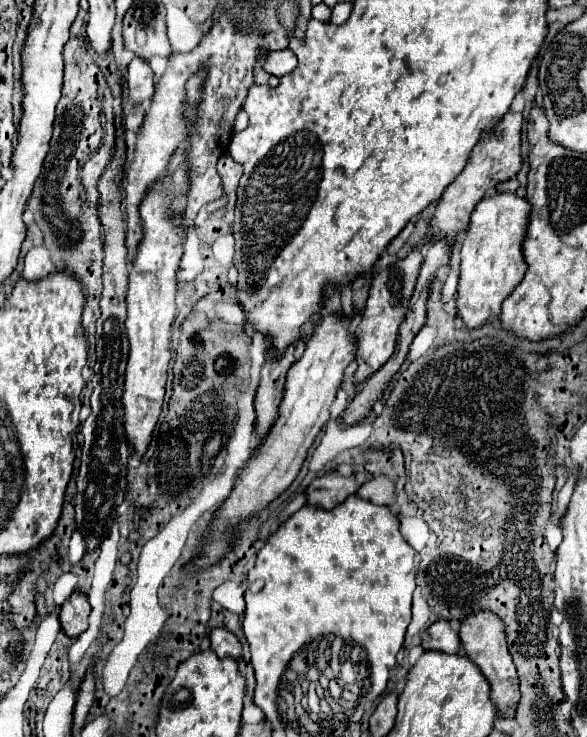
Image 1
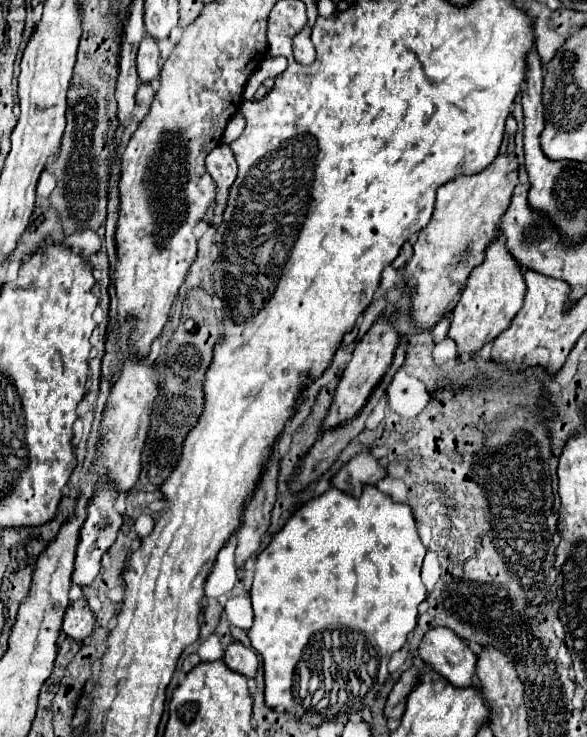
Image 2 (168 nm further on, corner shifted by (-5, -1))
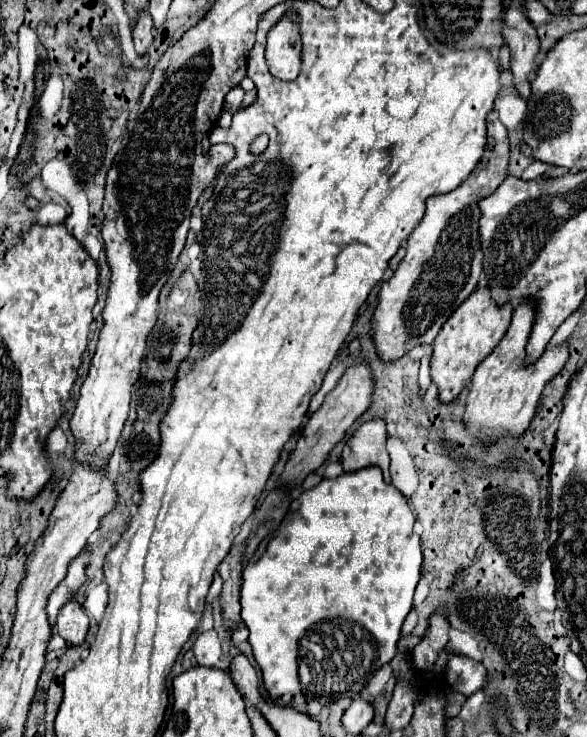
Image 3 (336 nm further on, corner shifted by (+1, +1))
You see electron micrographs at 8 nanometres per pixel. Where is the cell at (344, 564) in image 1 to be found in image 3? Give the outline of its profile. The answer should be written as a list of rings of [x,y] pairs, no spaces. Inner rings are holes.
[[[375,468],[347,472],[347,474],[341,474],[333,480],[321,480],[315,488],[303,492],[299,498],[295,498],[291,502],[289,514],[285,516],[285,520],[279,526],[279,530],[275,532],[275,536],[267,542],[265,550],[259,556],[255,556],[253,560],[249,560],[247,566],[243,568],[241,618],[249,628],[249,644],[253,648],[255,660],[257,660],[259,668],[265,670],[263,672],[263,684],[265,684],[265,676],[269,676],[271,680],[267,680],[267,682],[271,682],[271,684],[279,682],[283,688],[293,688],[293,690],[301,692],[299,666],[297,666],[299,642],[307,650],[313,650],[313,652],[321,650],[323,652],[323,656],[321,656],[321,698],[327,698],[327,700],[337,700],[337,698],[345,698],[345,694],[361,692],[367,686],[367,682],[373,678],[373,674],[383,664],[393,660],[393,656],[397,652],[397,640],[399,640],[401,624],[413,608],[413,592],[415,592],[417,582],[421,578],[421,540],[413,532],[413,522],[415,522],[415,516],[413,516],[413,512],[407,504],[407,498],[393,484],[385,484],[383,476]]]

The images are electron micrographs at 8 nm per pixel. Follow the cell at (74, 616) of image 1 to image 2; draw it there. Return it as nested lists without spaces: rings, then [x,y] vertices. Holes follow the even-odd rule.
[[[79,598],[75,602],[69,604],[67,612],[65,612],[65,620],[63,620],[63,632],[77,640],[77,642],[83,642],[91,632],[93,632],[93,626],[95,626],[95,616],[87,604],[85,598]]]

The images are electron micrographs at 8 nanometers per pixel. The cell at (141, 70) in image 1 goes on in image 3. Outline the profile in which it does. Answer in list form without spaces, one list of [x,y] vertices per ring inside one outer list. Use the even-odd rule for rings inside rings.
[[[143,14],[143,18],[139,18],[139,22],[133,28],[133,42],[135,42],[135,50],[139,56],[145,56],[153,44],[153,22],[149,14]]]

